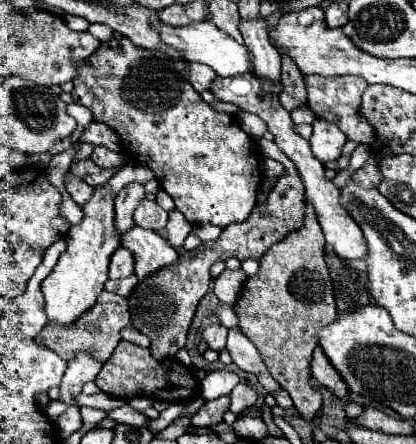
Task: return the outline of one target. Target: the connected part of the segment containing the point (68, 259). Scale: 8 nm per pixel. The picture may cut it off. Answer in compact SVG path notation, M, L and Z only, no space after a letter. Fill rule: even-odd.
M109 184L93 186L93 196L87 204L81 206L83 220L69 228L65 242L67 248L61 254L55 270L43 280L41 290L45 296L45 314L49 322L67 324L77 320L87 308L91 308L103 290L107 280L109 258L119 246L119 236L115 228L115 210L113 210L113 190Z

